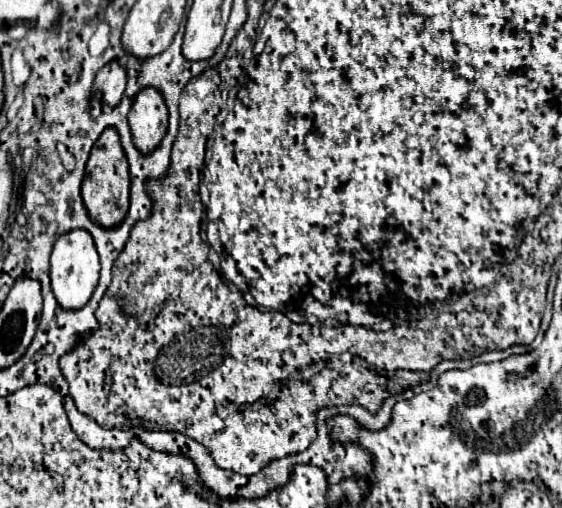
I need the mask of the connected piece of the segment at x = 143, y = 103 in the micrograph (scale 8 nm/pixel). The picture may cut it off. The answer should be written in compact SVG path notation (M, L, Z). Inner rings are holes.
M141 90L127 116L133 144L139 152L153 152L167 132L167 106L157 90Z

